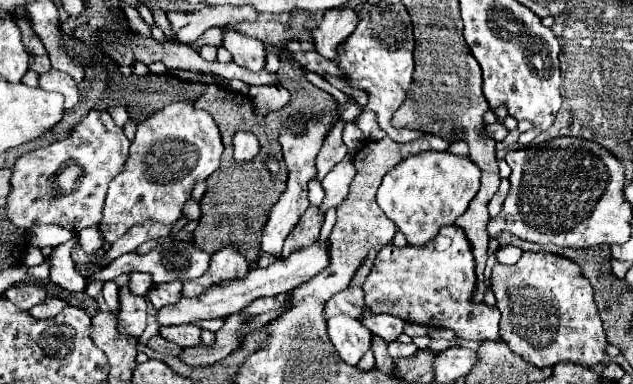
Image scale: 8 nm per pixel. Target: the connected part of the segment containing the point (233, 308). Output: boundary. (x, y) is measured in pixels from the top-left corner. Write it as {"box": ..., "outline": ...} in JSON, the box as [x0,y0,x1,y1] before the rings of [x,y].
{"box":[157,240,331,326],"outline":[[[317,240],[315,244],[307,248],[299,248],[291,252],[291,256],[281,258],[279,262],[275,260],[267,268],[251,268],[243,280],[223,280],[223,284],[215,284],[213,288],[203,292],[199,298],[181,298],[177,304],[169,308],[161,308],[157,314],[157,320],[161,326],[167,326],[167,324],[189,324],[199,318],[225,318],[229,314],[239,312],[241,308],[245,308],[249,302],[257,298],[291,292],[293,288],[305,284],[307,280],[315,278],[319,272],[329,268],[329,262],[331,262],[329,240],[327,242]]]}

